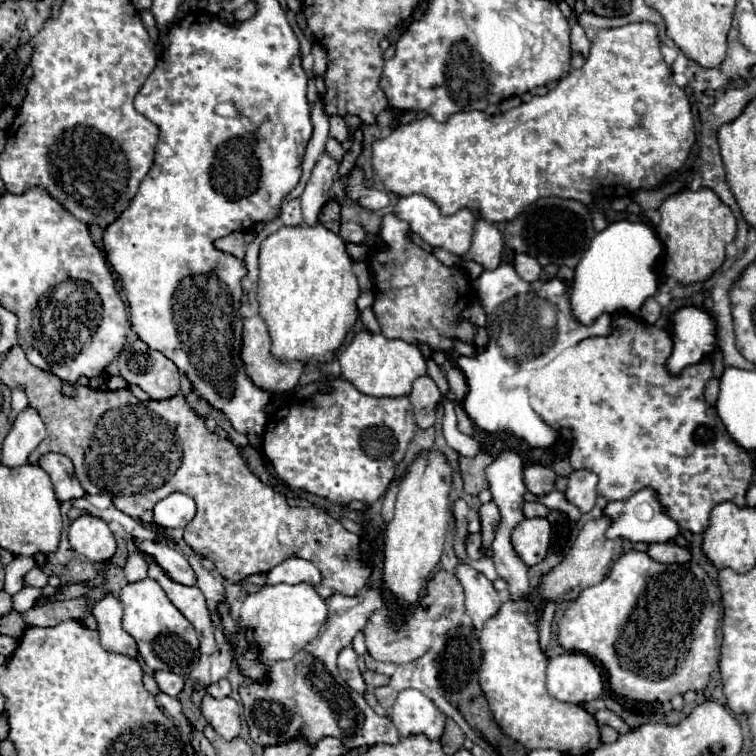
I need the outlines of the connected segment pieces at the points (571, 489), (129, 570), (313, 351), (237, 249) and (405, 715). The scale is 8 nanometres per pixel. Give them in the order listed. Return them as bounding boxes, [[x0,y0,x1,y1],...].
[[566,470,598,512],[124,552,148,582],[256,226,360,362],[216,232,244,258],[390,690,444,740]]

